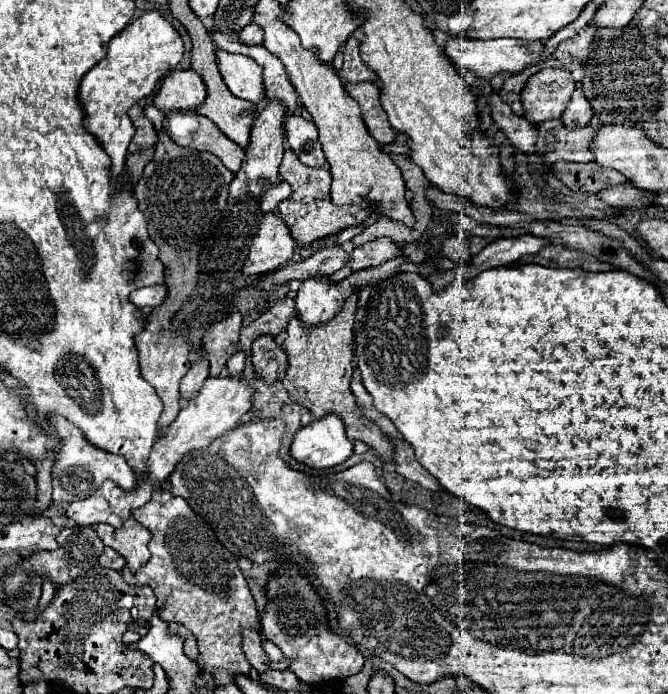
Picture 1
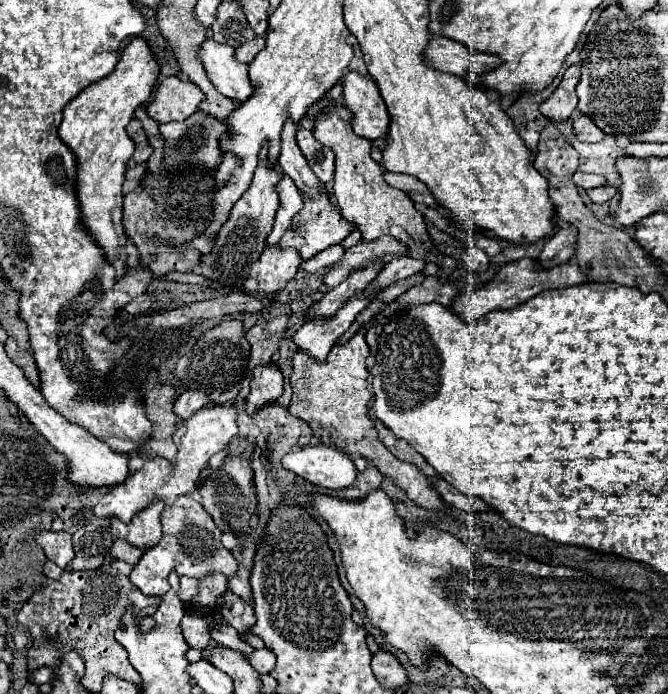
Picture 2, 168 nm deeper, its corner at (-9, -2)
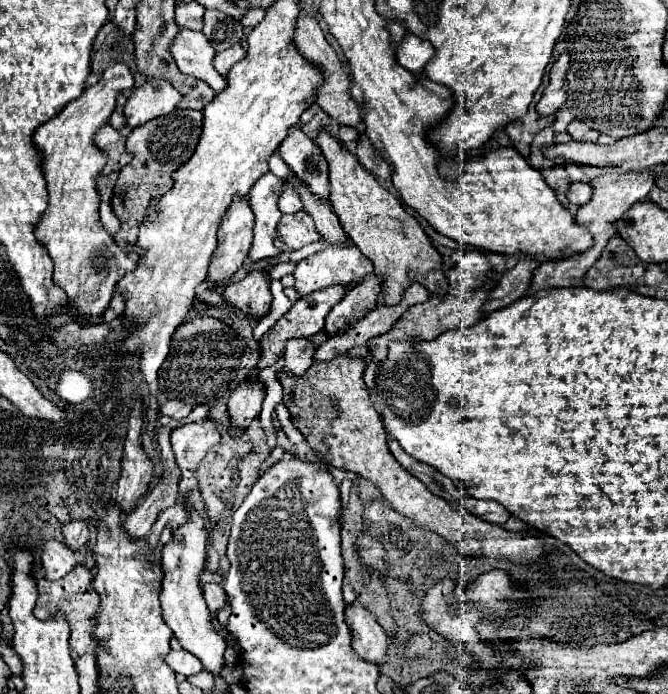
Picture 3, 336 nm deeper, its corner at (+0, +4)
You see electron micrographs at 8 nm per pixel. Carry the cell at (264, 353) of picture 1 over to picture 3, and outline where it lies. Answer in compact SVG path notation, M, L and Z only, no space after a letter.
M246 379L238 385L238 389L228 399L228 411L232 417L232 435L240 435L252 419L260 413L266 389L258 379Z

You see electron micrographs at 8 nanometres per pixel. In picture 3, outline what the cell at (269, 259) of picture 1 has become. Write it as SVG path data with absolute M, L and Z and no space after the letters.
M270 267L252 269L248 275L222 289L222 295L240 311L250 317L262 317L268 313L272 303L270 293Z

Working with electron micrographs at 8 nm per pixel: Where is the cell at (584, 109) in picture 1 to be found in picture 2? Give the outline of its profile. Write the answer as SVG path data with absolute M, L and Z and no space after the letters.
M579 115L573 121L573 133L577 135L579 141L585 141L585 143L599 143L605 137L605 133L591 121L591 117L585 117L585 115Z

